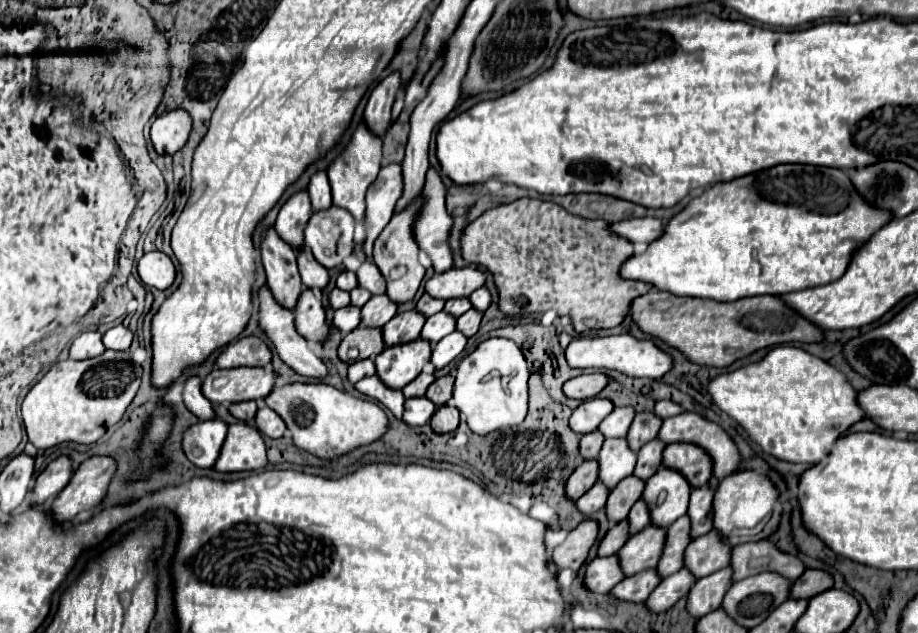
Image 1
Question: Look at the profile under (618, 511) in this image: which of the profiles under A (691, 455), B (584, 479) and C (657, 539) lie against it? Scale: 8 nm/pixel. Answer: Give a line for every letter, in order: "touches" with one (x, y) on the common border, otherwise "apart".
A: apart
B: apart
C: apart

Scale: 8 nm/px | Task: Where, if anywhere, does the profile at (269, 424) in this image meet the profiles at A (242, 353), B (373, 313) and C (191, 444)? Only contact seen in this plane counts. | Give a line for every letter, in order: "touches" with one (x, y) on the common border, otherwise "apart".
A: apart
B: apart
C: apart

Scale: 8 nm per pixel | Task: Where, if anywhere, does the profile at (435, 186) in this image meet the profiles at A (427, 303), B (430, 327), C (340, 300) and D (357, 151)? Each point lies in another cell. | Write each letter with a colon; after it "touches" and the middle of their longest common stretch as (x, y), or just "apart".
A: apart
B: apart
C: apart
D: apart

